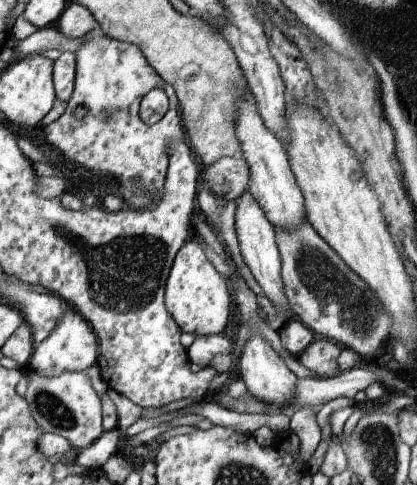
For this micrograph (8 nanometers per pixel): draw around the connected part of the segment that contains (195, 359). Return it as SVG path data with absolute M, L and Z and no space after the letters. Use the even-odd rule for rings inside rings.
M220 334L196 336L187 349L188 357L195 368L205 368L216 354L232 354L234 343L223 339Z

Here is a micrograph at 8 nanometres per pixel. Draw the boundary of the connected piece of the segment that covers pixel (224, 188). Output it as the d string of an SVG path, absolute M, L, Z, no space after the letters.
M224 156L204 170L204 178L213 195L236 201L249 190L250 166L241 156Z

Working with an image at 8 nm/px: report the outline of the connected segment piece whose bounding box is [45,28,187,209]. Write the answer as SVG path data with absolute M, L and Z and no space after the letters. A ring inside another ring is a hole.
M100 28L88 32L86 36L88 36L86 42L78 50L74 50L76 75L72 98L68 100L66 112L58 120L45 126L46 140L56 150L59 150L67 161L80 164L86 170L96 172L96 174L100 174L100 172L112 174L120 184L118 193L122 195L121 198L127 206L132 209L150 208L153 206L151 202L154 194L158 192L162 195L164 192L164 182L169 164L166 148L172 142L186 140L187 135L180 114L181 104L178 103L176 92L154 71L154 68L150 67L146 56L142 54L142 50L138 46L114 38L110 39ZM153 89L161 89L166 92L169 99L169 110L160 122L148 126L140 119L139 107L144 96ZM78 106L82 106L86 110L86 116L80 120L74 116L74 110Z

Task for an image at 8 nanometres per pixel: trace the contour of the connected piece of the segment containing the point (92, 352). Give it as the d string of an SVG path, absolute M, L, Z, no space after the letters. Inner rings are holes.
M73 308L66 310L66 314L58 320L56 328L34 346L34 351L26 369L38 372L42 376L60 376L64 372L83 371L94 365L99 345L97 337L89 322Z

